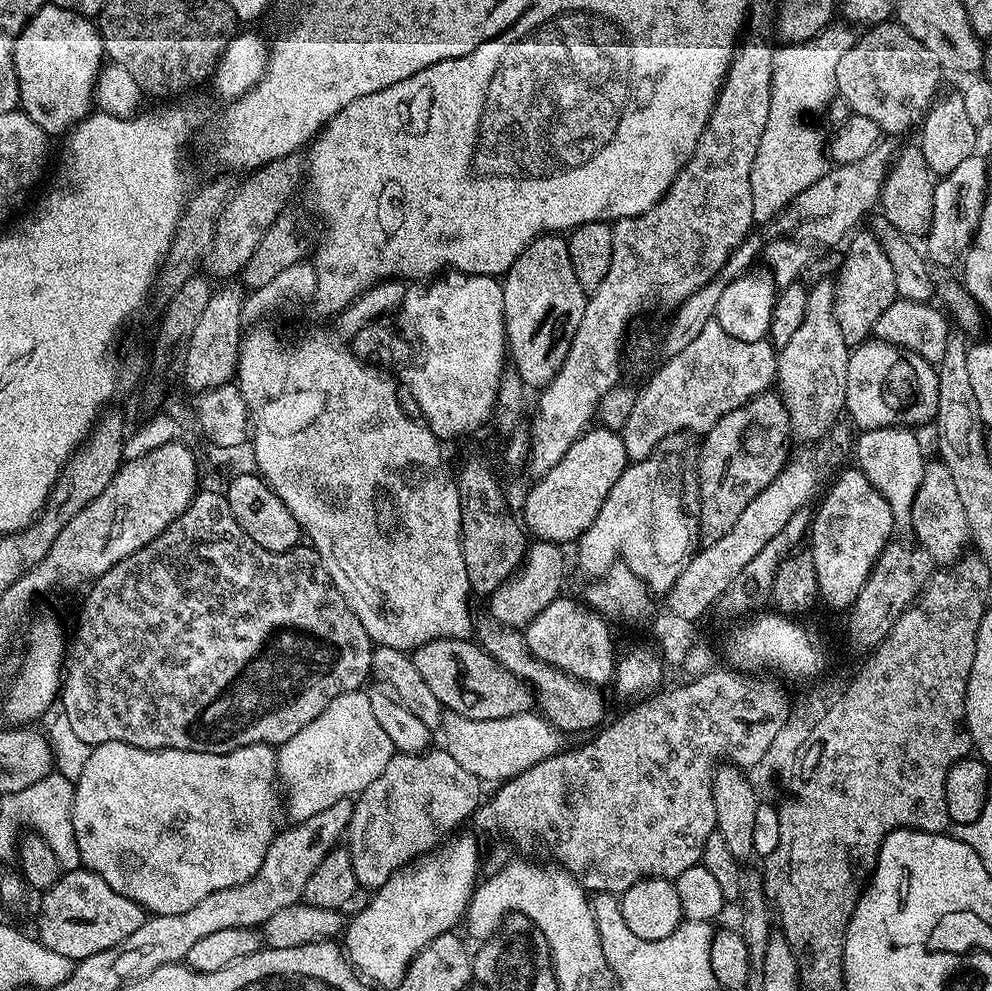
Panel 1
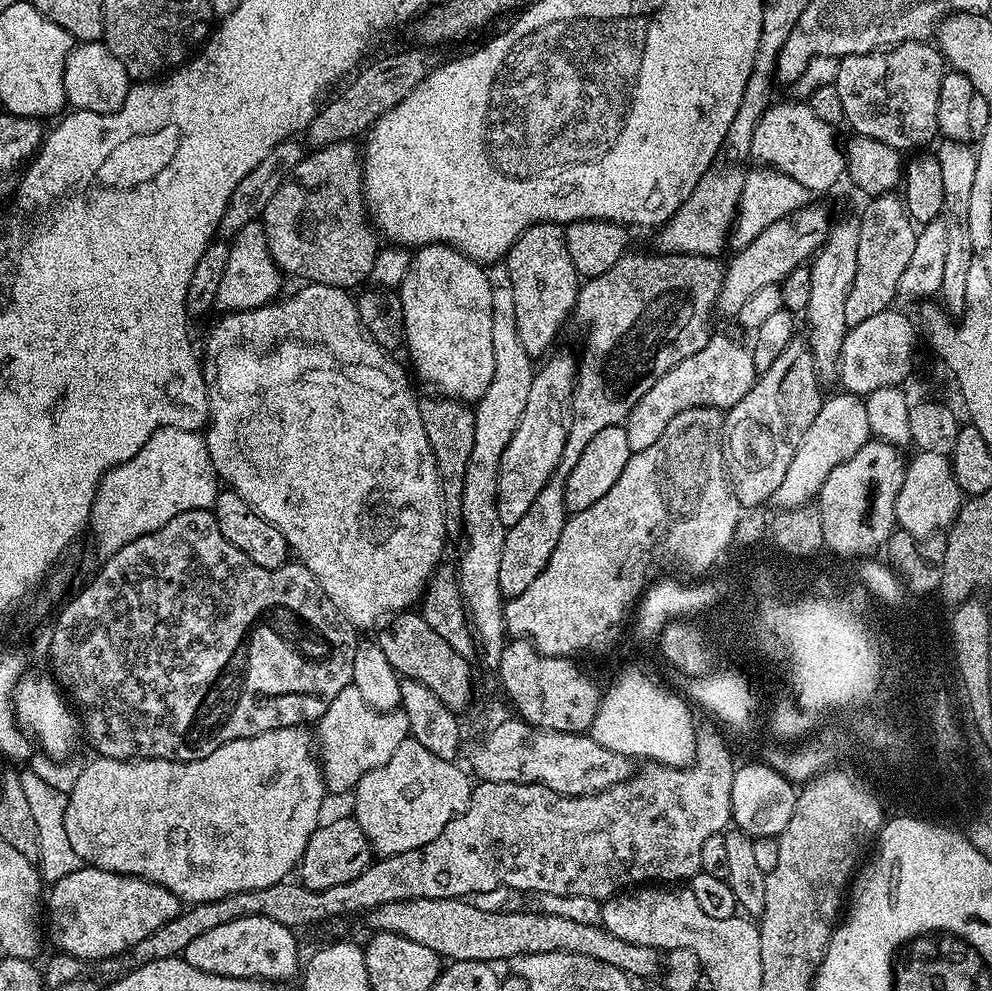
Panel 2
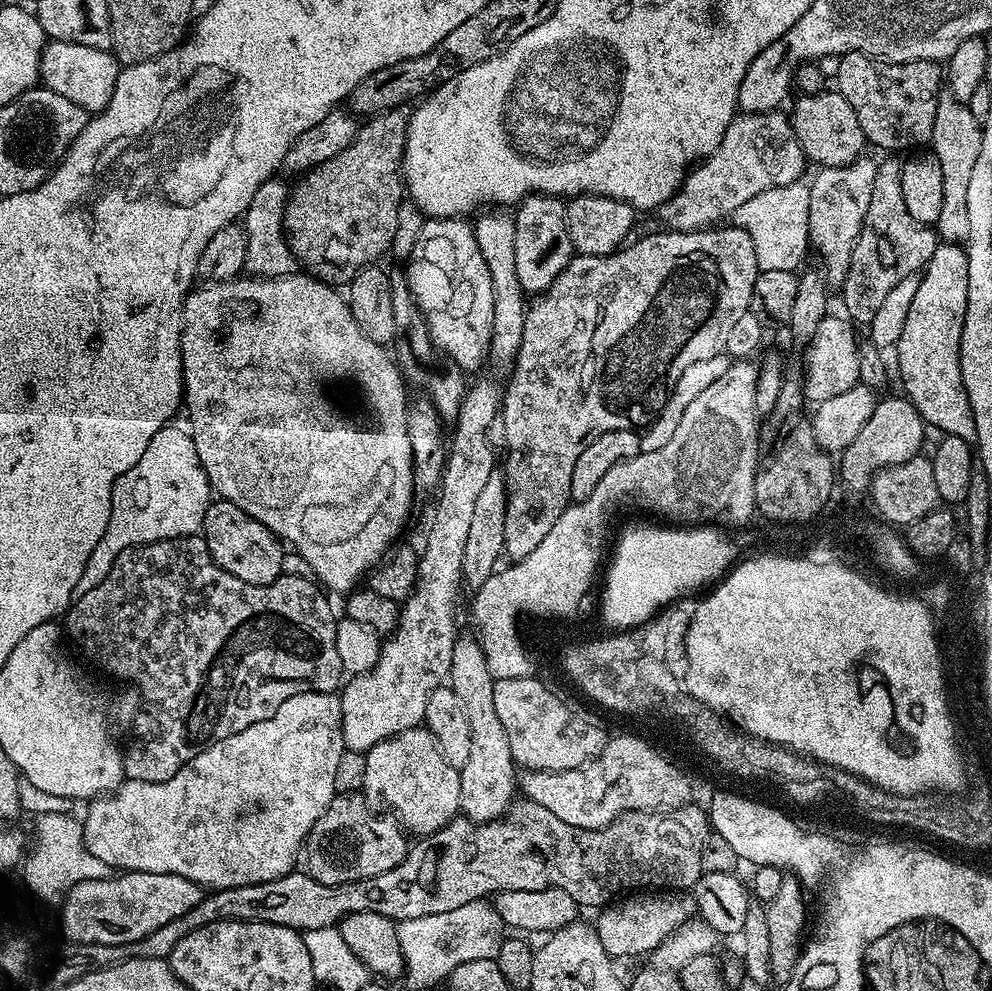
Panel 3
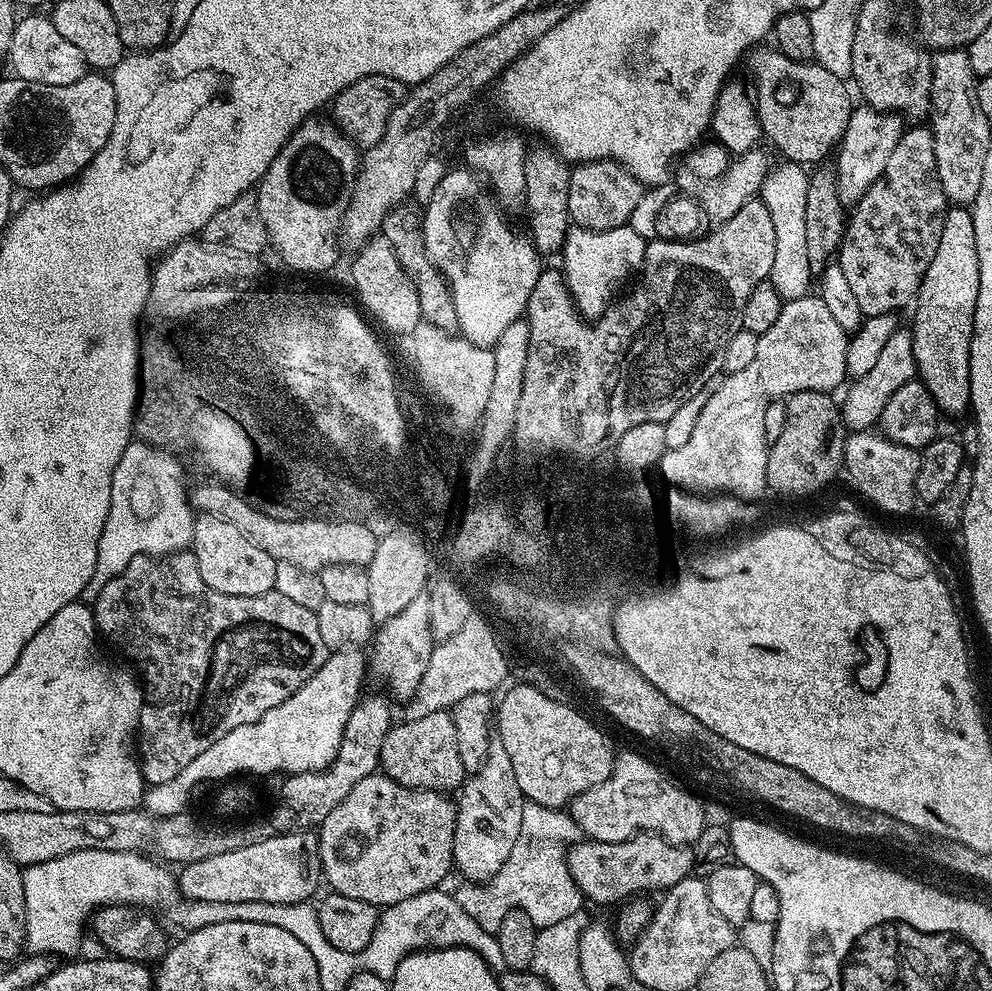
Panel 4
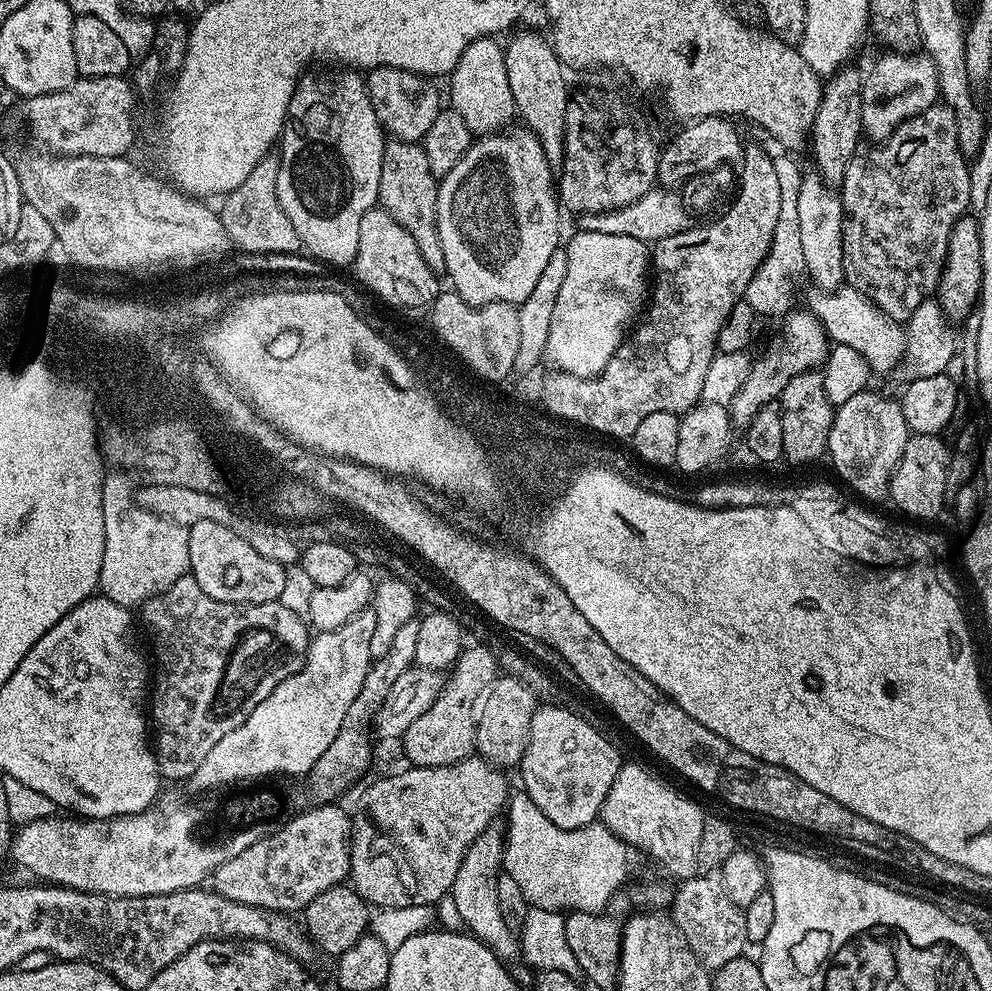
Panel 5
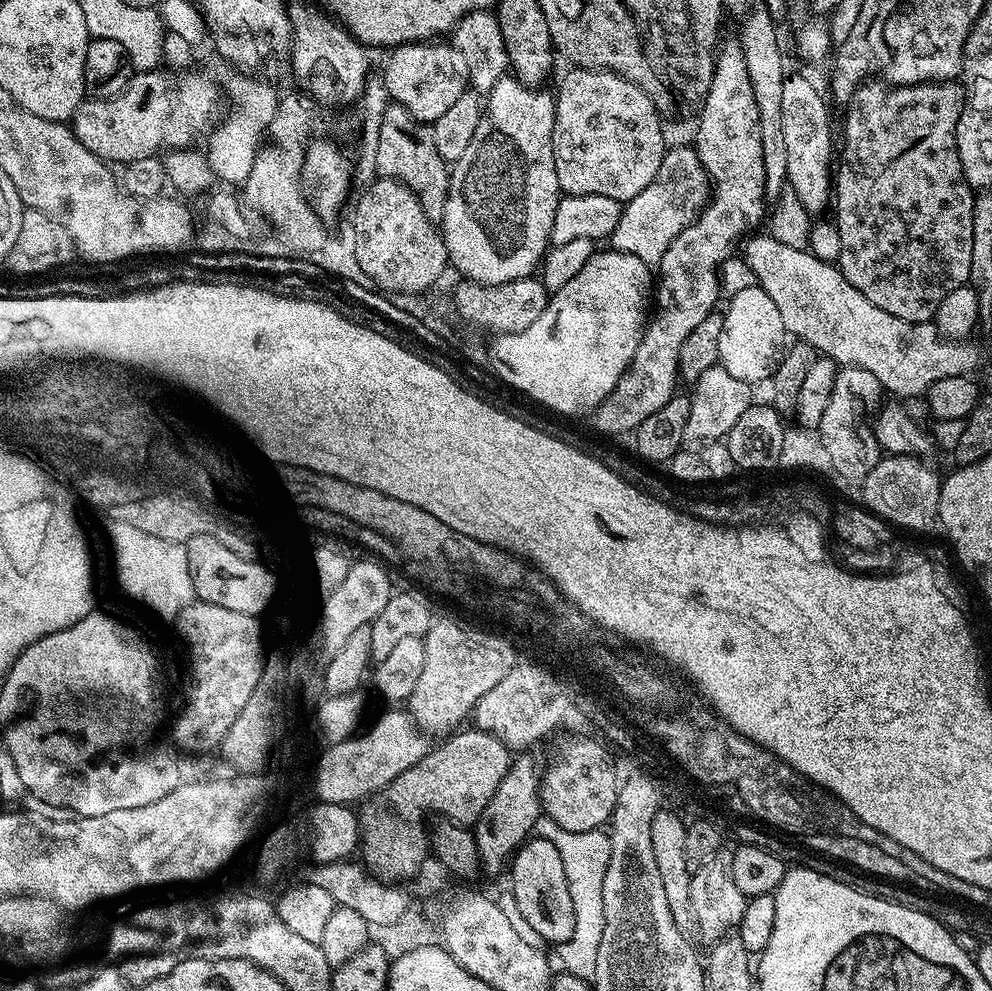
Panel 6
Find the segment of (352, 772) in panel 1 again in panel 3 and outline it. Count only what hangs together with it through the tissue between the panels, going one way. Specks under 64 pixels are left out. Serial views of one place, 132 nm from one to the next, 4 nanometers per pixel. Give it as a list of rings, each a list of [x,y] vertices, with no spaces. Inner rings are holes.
[[[480,380],[473,388],[471,385],[465,391],[460,413],[454,421],[456,430],[450,434],[450,447],[446,452],[444,474],[438,485],[440,497],[437,498],[436,509],[432,512],[432,525],[429,526],[428,537],[424,540],[424,552],[422,548],[419,553],[420,569],[416,572],[416,586],[399,609],[395,632],[381,643],[378,662],[369,672],[353,675],[339,693],[344,747],[349,753],[363,754],[370,751],[378,742],[394,734],[402,734],[411,728],[421,727],[426,714],[426,702],[430,702],[430,694],[434,694],[434,690],[449,679],[454,642],[458,635],[456,587],[461,587],[464,575],[462,554],[466,554],[466,537],[470,535],[470,521],[474,515],[474,506],[478,502],[478,494],[482,494],[486,482],[490,482],[490,474],[497,467],[496,456],[492,453],[492,440],[488,437],[488,427],[495,420],[497,423],[501,412],[501,382],[499,384],[496,380]]]

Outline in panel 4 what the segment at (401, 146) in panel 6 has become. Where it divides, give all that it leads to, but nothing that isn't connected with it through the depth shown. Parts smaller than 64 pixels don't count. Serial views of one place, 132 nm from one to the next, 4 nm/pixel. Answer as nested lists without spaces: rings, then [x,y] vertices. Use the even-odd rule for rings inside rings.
[[[397,206],[386,214],[382,227],[382,239],[390,242],[394,254],[398,254],[398,262],[402,262],[402,270],[406,270],[410,282],[414,282],[414,290],[418,290],[421,317],[444,332],[455,333],[458,329],[458,314],[454,310],[454,298],[452,291],[448,288],[448,280],[440,272],[440,267],[430,258],[430,250],[426,250],[424,218],[421,209],[416,206],[408,207]]]

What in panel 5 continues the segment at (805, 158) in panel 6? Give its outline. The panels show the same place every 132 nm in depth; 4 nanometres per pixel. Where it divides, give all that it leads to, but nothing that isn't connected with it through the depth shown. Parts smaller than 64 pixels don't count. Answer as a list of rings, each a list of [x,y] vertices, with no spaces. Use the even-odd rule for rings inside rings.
[[[814,170],[801,175],[798,186],[798,230],[802,237],[802,258],[806,276],[816,283],[815,287],[822,292],[835,292],[845,283],[844,267],[842,266],[842,234],[844,233],[844,203],[840,201],[840,193],[831,188]]]

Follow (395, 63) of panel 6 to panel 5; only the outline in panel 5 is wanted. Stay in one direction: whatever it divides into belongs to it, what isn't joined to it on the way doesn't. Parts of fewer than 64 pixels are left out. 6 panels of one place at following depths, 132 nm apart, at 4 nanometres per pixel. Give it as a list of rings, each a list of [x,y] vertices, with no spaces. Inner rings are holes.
[[[378,66],[371,69],[367,73],[366,83],[370,102],[378,114],[385,133],[397,140],[423,141],[426,130],[430,130],[434,118],[438,118],[442,107],[440,92],[432,85],[435,83],[427,76],[394,66]]]

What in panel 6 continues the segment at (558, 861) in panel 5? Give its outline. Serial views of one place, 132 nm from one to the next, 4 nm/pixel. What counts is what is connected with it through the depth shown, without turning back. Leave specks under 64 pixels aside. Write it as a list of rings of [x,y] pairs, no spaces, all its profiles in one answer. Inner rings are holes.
[[[551,822],[545,823],[543,828],[543,839],[554,842],[566,866],[566,882],[570,886],[570,898],[574,898],[575,939],[589,940],[591,947],[595,949],[602,942],[602,930],[606,930],[606,910],[602,906],[602,884],[606,878],[606,868],[610,866],[611,835],[604,830],[571,832],[562,830],[562,826]]]

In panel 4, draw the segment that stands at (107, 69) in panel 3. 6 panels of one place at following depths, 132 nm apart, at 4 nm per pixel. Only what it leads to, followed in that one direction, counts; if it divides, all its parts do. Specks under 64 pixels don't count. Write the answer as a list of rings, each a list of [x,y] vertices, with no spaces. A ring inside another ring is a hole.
[[[28,14],[28,17],[17,19],[14,38],[10,38],[10,50],[7,63],[12,63],[15,79],[45,84],[46,86],[70,86],[86,75],[86,65],[77,48],[66,42],[58,30],[54,30],[51,19],[44,14]]]

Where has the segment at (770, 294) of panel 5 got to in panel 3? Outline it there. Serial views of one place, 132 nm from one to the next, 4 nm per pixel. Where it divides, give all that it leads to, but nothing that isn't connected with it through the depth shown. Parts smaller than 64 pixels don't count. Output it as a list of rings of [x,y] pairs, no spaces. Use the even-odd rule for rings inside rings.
[[[797,182],[776,186],[742,203],[730,217],[731,223],[750,234],[754,242],[754,254],[758,258],[760,271],[790,270],[796,272],[801,267],[804,255],[810,252],[808,223],[810,222],[810,190],[808,184]]]

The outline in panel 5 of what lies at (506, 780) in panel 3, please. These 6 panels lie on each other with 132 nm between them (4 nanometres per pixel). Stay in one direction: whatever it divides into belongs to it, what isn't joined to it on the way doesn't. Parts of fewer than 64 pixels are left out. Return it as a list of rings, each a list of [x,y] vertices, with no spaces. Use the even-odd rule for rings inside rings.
[[[490,826],[466,850],[462,866],[458,866],[458,874],[452,883],[450,901],[456,907],[460,920],[465,924],[471,935],[481,940],[495,956],[508,962],[518,952],[518,936],[513,928],[506,926],[502,920],[502,913],[498,906],[498,886],[496,877],[502,872],[506,836],[496,826]],[[468,927],[468,928],[467,928]]]

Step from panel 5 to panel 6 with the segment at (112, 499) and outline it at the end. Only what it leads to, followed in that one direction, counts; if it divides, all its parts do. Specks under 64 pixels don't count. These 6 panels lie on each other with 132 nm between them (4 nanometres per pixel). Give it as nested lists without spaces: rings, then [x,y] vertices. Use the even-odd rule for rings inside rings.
[[[113,519],[109,524],[108,540],[112,543],[112,568],[116,571],[117,586],[130,599],[145,604],[150,611],[157,612],[160,616],[169,616],[169,618],[179,616],[180,611],[194,599],[185,545],[166,542],[162,538],[153,538],[152,535],[145,534],[143,530],[137,530],[134,526],[126,526],[126,522]]]

